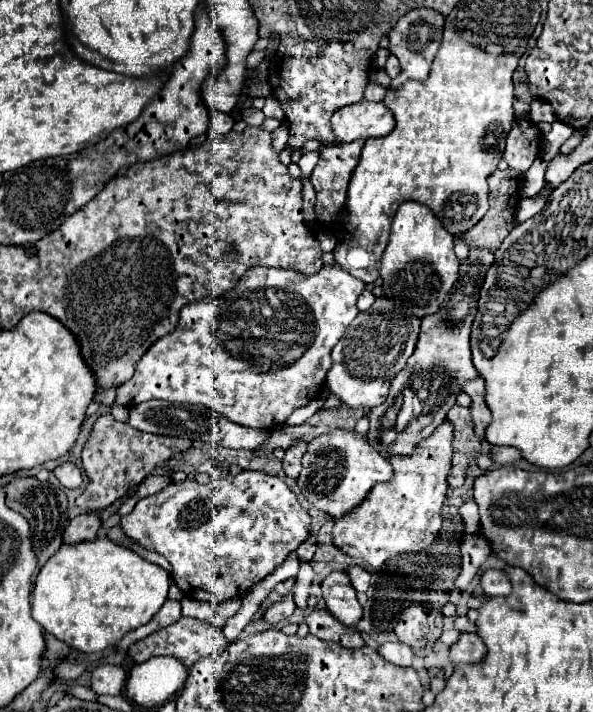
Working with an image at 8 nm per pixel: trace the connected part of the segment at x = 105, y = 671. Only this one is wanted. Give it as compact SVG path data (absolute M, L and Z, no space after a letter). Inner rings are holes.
M114 664L96 666L92 670L92 676L90 676L90 688L96 694L118 696L124 688L124 682L126 682L126 672L120 666L114 666Z

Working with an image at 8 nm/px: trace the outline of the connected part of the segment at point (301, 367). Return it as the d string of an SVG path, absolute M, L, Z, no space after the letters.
M324 264L314 276L294 270L278 270L254 266L230 294L204 298L186 304L180 312L180 322L170 336L154 342L154 346L138 360L134 376L116 392L116 404L136 406L152 398L178 404L204 404L224 414L230 422L270 430L282 426L288 416L314 400L330 370L332 346L342 338L346 326L358 316L356 300L366 284L334 264Z

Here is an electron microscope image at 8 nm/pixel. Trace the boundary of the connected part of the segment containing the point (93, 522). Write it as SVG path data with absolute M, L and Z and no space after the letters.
M86 512L70 520L70 524L62 534L62 540L64 544L92 542L96 540L98 530L100 530L100 512Z

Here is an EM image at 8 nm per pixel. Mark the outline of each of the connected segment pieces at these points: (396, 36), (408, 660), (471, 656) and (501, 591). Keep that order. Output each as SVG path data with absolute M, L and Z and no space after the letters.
M416 8L410 10L406 16L402 16L396 26L390 30L388 38L390 38L390 46L388 50L400 60L402 72L392 80L390 86L400 86L406 80L414 78L414 80L426 80L432 60L436 56L440 38L442 38L442 30L444 30L444 16L440 12L434 12L432 8Z
M386 642L378 648L378 654L388 660L390 664L394 666L402 666L402 668L408 668L412 666L412 650L406 646L406 644L400 644L400 642Z
M462 634L460 640L450 648L450 658L454 664L474 664L486 656L486 644L478 634Z
M502 570L484 572L480 584L482 584L482 588L486 590L488 596L510 596L510 592L512 592L512 584Z

